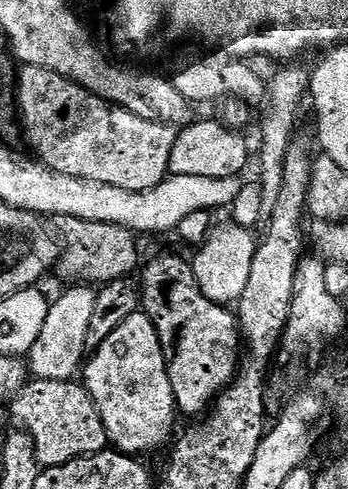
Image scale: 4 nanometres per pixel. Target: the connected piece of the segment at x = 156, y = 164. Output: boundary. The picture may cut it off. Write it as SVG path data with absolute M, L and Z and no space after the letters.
M23 66L16 75L16 90L24 139L26 135L33 154L54 171L129 191L156 189L170 175L177 126L144 121L48 69Z

